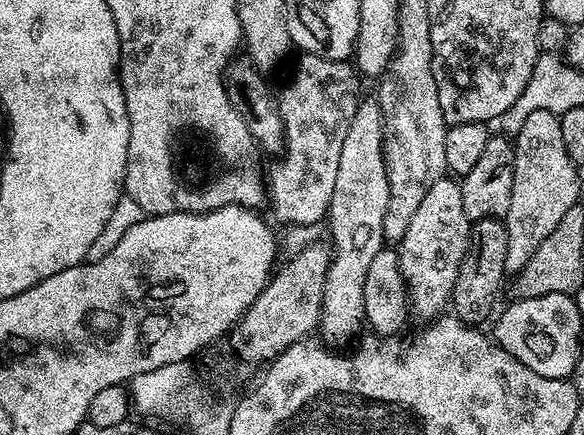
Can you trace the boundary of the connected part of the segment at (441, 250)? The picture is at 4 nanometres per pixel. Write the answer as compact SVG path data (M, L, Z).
M449 176L432 183L420 207L416 207L416 215L412 215L408 231L404 231L402 240L396 245L398 262L406 280L406 296L410 298L410 313L413 316L433 319L445 310L442 309L445 305L447 308L454 296L456 275L470 242L471 228L472 222L468 215L464 215L461 184Z

